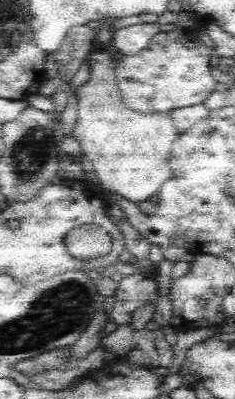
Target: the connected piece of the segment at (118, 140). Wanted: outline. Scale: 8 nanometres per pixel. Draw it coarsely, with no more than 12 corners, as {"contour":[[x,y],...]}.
{"contour":[[89,56],[72,135],[98,190],[138,206],[174,178],[168,114],[120,98],[115,59]]}

